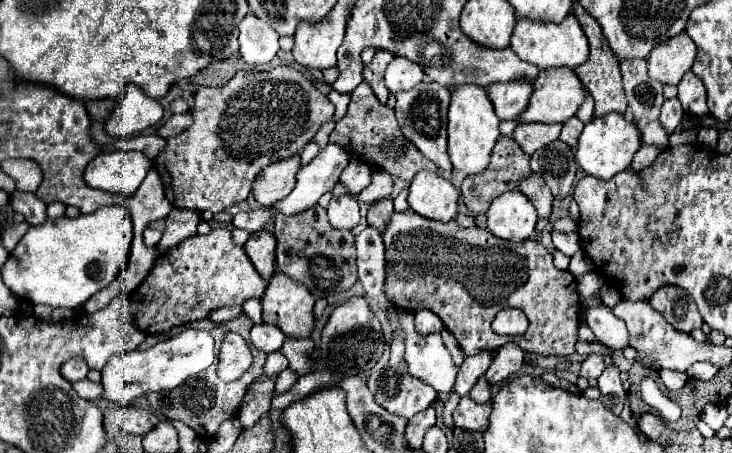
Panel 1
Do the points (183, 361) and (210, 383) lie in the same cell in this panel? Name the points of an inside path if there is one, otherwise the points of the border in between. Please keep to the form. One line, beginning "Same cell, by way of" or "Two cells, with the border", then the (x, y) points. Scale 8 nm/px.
Two cells, with the border (145, 396), (150, 392), (175, 389), (175, 387), (179, 387), (186, 380), (201, 375), (203, 371), (206, 371), (215, 363)

